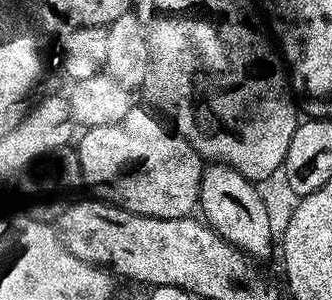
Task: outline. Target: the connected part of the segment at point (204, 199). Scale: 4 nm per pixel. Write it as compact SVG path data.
M224 164L213 165L217 166L206 165L201 172L199 210L204 221L246 254L264 260L273 250L273 218L269 215L268 204L253 187L256 185L240 174L235 167Z

